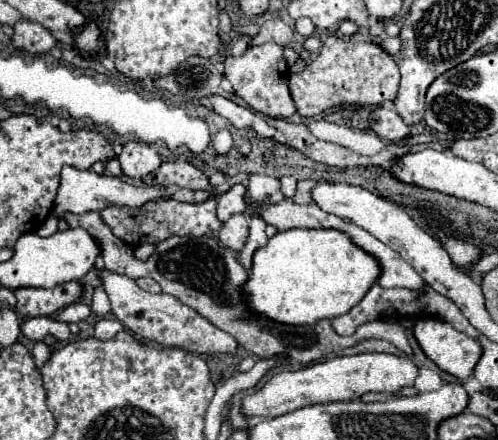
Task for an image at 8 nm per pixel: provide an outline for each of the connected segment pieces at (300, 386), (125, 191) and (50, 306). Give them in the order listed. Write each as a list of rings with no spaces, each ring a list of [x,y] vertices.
[[[360,353],[348,357],[334,357],[298,371],[274,373],[262,389],[256,389],[254,393],[242,399],[242,415],[278,417],[314,403],[352,401],[370,391],[396,393],[402,387],[412,387],[416,377],[418,377],[418,367],[408,357],[398,357],[388,353]]]
[[[64,165],[62,167],[62,177],[60,177],[60,187],[58,187],[58,193],[56,193],[56,199],[54,199],[54,209],[52,209],[52,215],[56,215],[60,219],[60,225],[58,229],[60,231],[66,231],[68,225],[64,223],[64,211],[70,211],[70,213],[88,213],[88,211],[100,211],[108,205],[128,205],[128,207],[140,207],[144,205],[146,201],[156,201],[160,197],[172,197],[172,199],[178,199],[178,201],[188,201],[188,203],[200,203],[208,197],[210,193],[204,193],[204,191],[190,191],[190,189],[180,189],[180,187],[158,187],[158,185],[148,185],[148,187],[136,187],[136,185],[130,185],[130,183],[124,183],[120,181],[118,177],[112,177],[112,175],[96,175],[92,169],[76,169],[76,167],[70,167],[70,165]]]
[[[78,281],[56,285],[54,289],[18,289],[18,313],[24,317],[40,317],[54,315],[58,309],[72,305],[80,299],[82,287]]]

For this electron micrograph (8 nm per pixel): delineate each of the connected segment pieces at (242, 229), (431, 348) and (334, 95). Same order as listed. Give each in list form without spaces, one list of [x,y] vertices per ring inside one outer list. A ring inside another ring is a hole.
[[[232,215],[222,229],[218,231],[218,239],[232,251],[240,251],[244,247],[244,243],[248,241],[248,219],[246,215]]]
[[[440,319],[416,321],[412,331],[426,357],[432,359],[442,371],[458,379],[466,379],[474,371],[482,353],[476,339]]]
[[[330,35],[324,39],[318,57],[306,67],[306,71],[302,71],[298,75],[290,75],[290,93],[298,107],[298,113],[304,117],[312,117],[312,115],[320,115],[324,109],[330,109],[336,105],[368,105],[370,107],[370,105],[382,105],[384,101],[394,101],[394,97],[398,93],[398,83],[400,83],[398,65],[380,45],[352,43],[344,37]]]

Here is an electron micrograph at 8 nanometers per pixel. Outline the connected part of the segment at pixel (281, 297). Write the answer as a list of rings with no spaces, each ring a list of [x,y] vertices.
[[[288,229],[278,231],[252,257],[252,269],[246,283],[240,287],[248,311],[282,323],[282,325],[314,325],[320,319],[332,319],[348,313],[376,283],[380,275],[378,261],[356,247],[348,235],[336,229]]]

